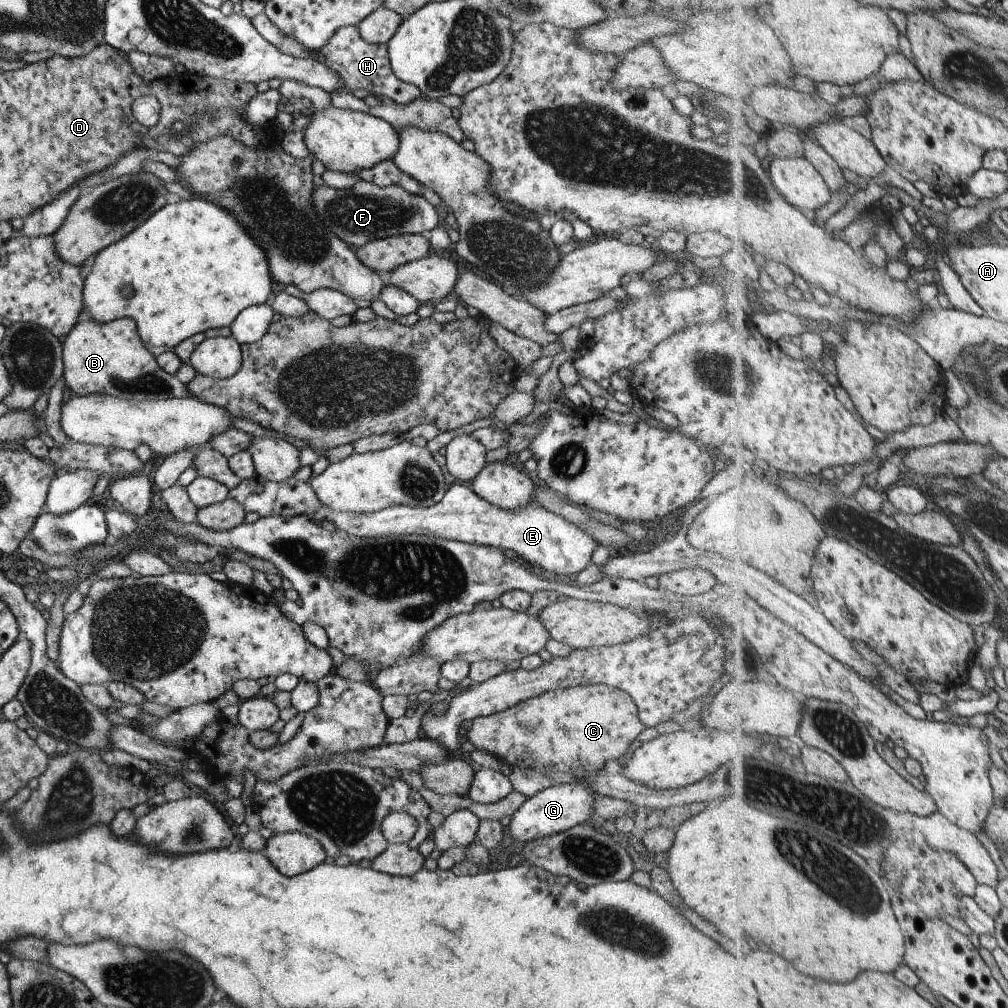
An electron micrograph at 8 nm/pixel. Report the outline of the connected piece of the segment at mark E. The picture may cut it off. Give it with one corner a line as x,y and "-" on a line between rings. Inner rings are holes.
451,484
446,487
443,498
430,507
406,507
401,505
390,506
376,513
348,513
347,511
332,511
322,506
315,513
305,514
308,519
320,523
324,518
331,521
337,529
357,535
358,537
379,538
389,535
427,535
450,541
461,541
482,547
493,547
501,550
513,550
525,564
533,564
543,568
545,572
560,574
560,577
569,580
580,570
590,564
591,552
599,545
589,534
579,529
575,524
563,519
559,514
549,512
536,502
505,510
488,504
471,490
469,484

